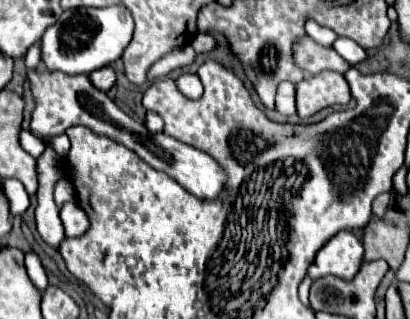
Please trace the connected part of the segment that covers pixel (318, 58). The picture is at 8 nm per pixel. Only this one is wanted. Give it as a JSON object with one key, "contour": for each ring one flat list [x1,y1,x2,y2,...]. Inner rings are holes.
{"contour":[[304,36,294,44,292,58,294,58,296,66,302,68,310,76,320,74,324,70,336,70,336,72,344,74,350,68,350,64,340,54,336,54,334,48,320,46,310,36]]}

